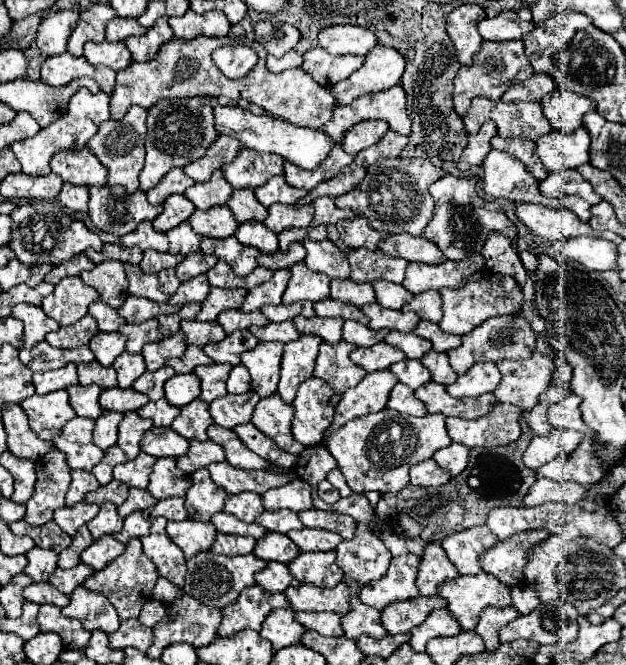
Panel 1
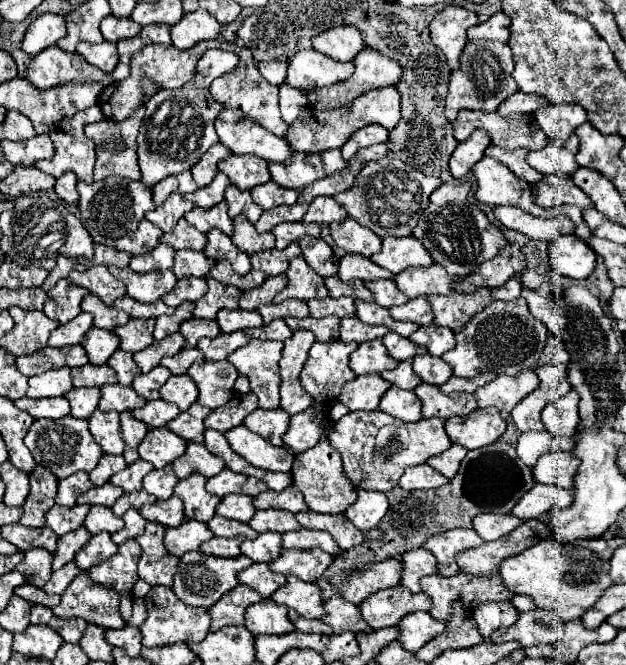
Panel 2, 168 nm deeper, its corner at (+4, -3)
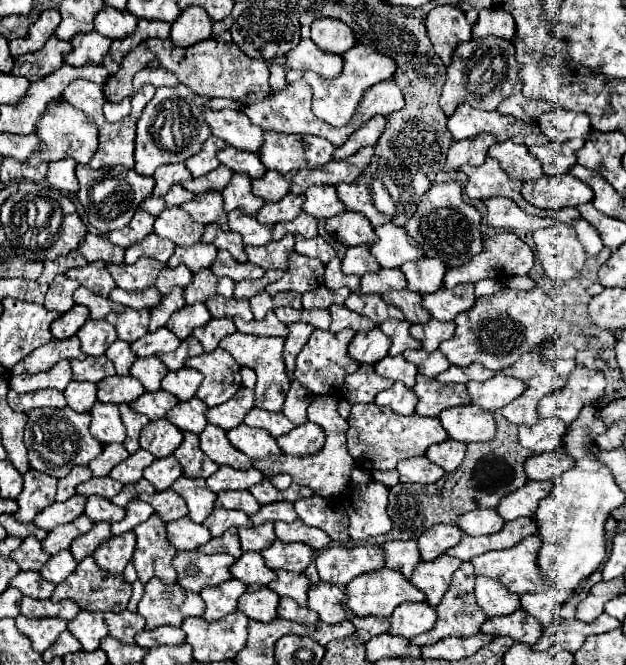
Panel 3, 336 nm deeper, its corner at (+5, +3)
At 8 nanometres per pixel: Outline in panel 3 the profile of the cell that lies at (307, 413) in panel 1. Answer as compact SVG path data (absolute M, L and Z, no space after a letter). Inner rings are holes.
M307 422L303 426L297 426L295 430L291 430L289 434L277 436L275 438L281 452L289 454L289 456L311 456L315 452L319 452L325 444L325 432L321 426Z

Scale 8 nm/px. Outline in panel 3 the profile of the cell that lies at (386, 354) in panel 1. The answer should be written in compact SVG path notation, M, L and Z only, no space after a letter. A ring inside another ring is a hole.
M379 330L357 332L349 344L349 356L359 364L377 364L389 354L391 340Z

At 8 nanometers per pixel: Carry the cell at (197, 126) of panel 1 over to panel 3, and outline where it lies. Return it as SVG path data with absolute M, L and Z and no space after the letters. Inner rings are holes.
M179 84L175 88L159 88L155 92L155 98L145 106L139 122L137 122L137 140L135 140L135 172L143 176L153 176L155 168L161 164L175 164L185 162L191 154L195 154L201 148L201 142L209 138L209 126L205 126L205 120L201 118L203 108L223 110L223 108L239 108L233 100L221 100L213 98L205 106L195 104L195 94Z

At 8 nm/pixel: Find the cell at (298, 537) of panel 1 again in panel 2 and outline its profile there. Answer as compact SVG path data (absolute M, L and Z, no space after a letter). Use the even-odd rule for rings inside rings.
M298 530L298 532L284 532L282 534L282 544L284 548L298 548L298 550L312 550L312 548L322 548L332 556L338 556L342 550L338 544L332 540L330 534L318 532L318 530Z

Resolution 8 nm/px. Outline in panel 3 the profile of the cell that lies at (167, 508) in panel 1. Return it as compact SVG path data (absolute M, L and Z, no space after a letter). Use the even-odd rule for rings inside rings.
M171 488L165 492L155 492L155 494L141 494L141 500L149 502L155 508L155 514L163 520L163 522L173 522L179 520L183 516L187 516L187 506L185 500L181 496L177 496Z

